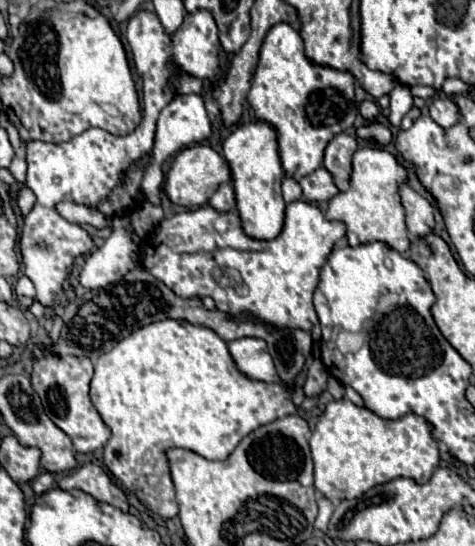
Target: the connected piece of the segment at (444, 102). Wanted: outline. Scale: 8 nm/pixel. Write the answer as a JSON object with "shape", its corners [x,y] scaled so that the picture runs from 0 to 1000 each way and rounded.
{"shape":[[[916,179],[903,194],[903,209],[933,234],[949,234],[958,223],[966,223],[966,194],[958,194],[949,179]]]}

